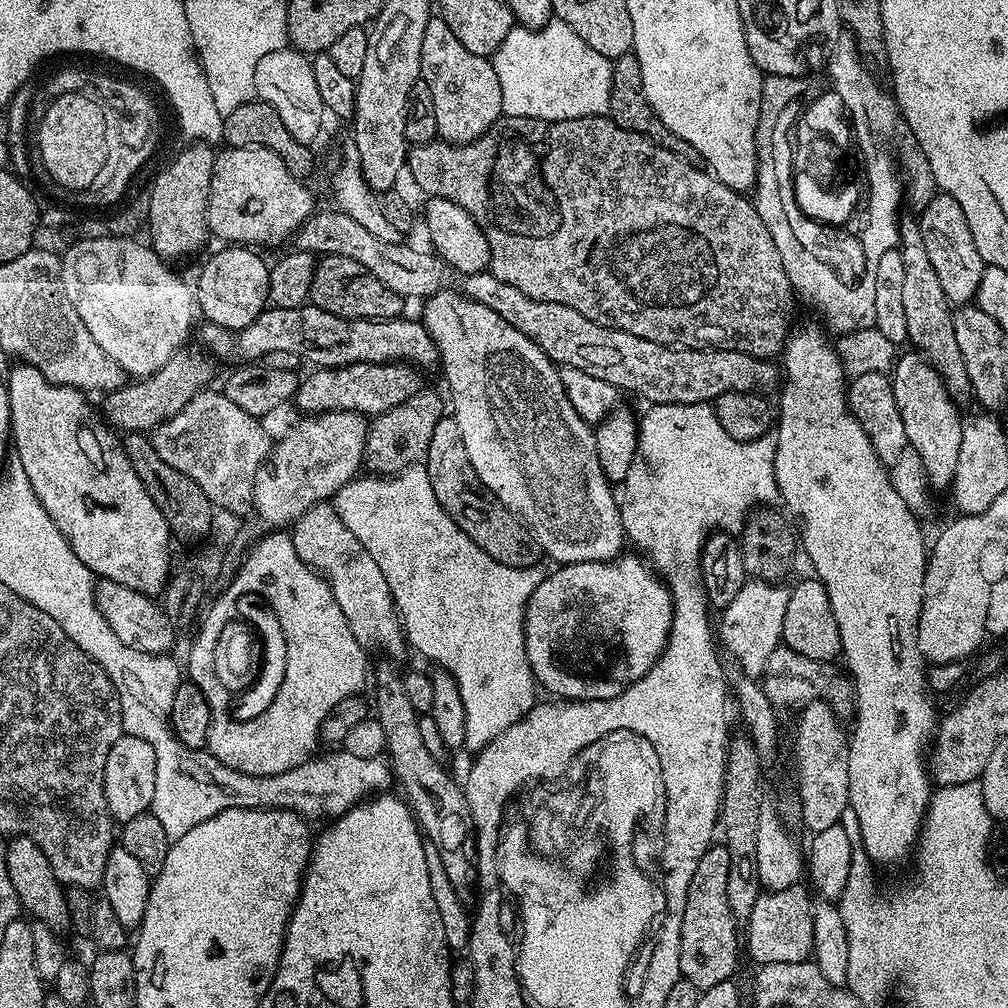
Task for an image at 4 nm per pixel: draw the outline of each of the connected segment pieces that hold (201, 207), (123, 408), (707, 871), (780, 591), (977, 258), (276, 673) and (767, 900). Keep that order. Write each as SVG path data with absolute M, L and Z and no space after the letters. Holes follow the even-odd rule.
M189 143L172 160L168 169L160 170L153 183L146 232L152 235L150 247L165 261L180 260L192 256L207 240L210 240L206 206L210 198L210 178L214 170L216 152L213 145Z
M191 346L180 348L170 356L169 361L154 374L125 383L118 391L103 397L102 416L113 428L120 432L148 432L185 408L186 402L194 394L203 391L213 374L211 357L201 349Z
M713 843L706 854L698 858L698 870L694 870L694 878L690 878L686 894L680 931L680 975L701 990L735 977L738 922L730 914L730 902L726 899L726 878L729 874L730 854L723 843Z
M749 579L742 590L738 590L734 602L719 613L719 643L723 651L728 651L728 656L739 661L742 670L748 673L763 673L769 654L781 647L782 618L786 618L786 602L790 602L790 591L784 587L780 582Z
M937 191L931 202L919 209L918 219L926 251L930 254L930 263L938 274L949 304L959 306L973 303L986 265L982 254L978 254L978 246L974 246L974 234L970 234L970 226L966 222L966 214L962 214L962 206L958 206L958 202L950 198L950 194Z
M252 624L242 628L232 628L232 644L228 648L220 648L224 652L224 660L220 660L220 672L224 672L224 684L232 684L228 688L228 696L224 696L224 712L236 720L236 724L248 724L248 720L260 720L272 704L276 704L276 696L280 696L280 688L284 688L284 676L288 676L288 640L284 640L282 632L252 632L252 640L244 636L244 632L252 632ZM260 652L272 652L272 664L256 664L252 668L252 680L248 680L248 704L244 704L244 692L240 692L240 680L244 680L244 672L236 668L236 660L252 660L252 656L260 656Z
M803 883L777 892L761 891L746 921L748 928L748 956L753 965L770 962L802 962L813 955L814 922L812 921L813 897Z

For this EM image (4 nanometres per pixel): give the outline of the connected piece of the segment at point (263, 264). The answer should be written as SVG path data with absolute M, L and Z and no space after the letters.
M224 246L204 264L200 277L194 283L194 300L198 312L210 324L240 332L253 324L269 303L268 270L269 261L259 256L259 251L248 246Z

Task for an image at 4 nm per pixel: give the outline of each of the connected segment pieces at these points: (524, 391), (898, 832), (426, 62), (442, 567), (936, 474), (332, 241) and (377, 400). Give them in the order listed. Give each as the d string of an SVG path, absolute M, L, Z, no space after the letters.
M444 290L433 291L423 301L425 304L422 323L428 329L433 342L436 343L436 348L440 351L439 363L444 364L444 376L448 379L449 393L447 392L447 395L450 397L450 414L458 422L462 433L462 443L466 445L466 454L470 457L470 466L474 466L474 474L478 474L482 486L486 486L486 490L490 490L490 494L494 494L494 498L498 498L498 502L502 502L502 506L506 506L506 510L513 512L532 531L533 538L540 543L541 553L547 559L549 556L550 559L556 560L552 562L560 566L577 564L578 562L615 560L617 556L621 555L623 548L620 547L625 547L626 544L624 527L620 525L618 496L617 493L616 496L612 493L615 492L613 485L609 484L601 468L601 463L598 462L596 434L593 425L584 421L575 412L574 406L567 398L566 390L560 381L561 369L552 363L550 357L533 340L526 338L526 334L522 334L522 330L510 326L510 322L506 322L506 318L494 314L494 310L490 310L490 306L482 306L456 290L453 292L440 291Z
M804 328L801 332L793 331L788 337L788 343L784 345L782 353L784 381L779 389L779 392L781 391L780 408L778 404L778 423L774 428L776 437L774 470L783 507L791 513L798 525L798 540L802 545L803 555L804 552L808 555L808 560L812 563L813 570L816 571L813 572L815 579L820 580L822 586L826 586L826 594L830 594L830 610L834 610L834 622L838 622L840 650L842 661L844 660L845 664L843 667L846 669L854 689L856 725L852 728L852 736L850 732L847 737L848 769L850 770L848 807L854 810L854 814L858 818L859 843L869 861L875 862L877 865L879 865L878 863L896 864L899 860L904 860L907 856L909 859L913 855L916 842L920 839L920 825L924 822L924 813L928 810L928 801L932 799L934 791L933 785L930 783L930 772L926 767L926 745L929 743L930 734L936 731L938 715L936 716L936 708L932 705L931 698L933 699L933 697L930 695L928 686L926 661L918 646L918 622L924 601L924 571L928 565L929 549L926 547L926 540L924 544L924 532L920 529L919 522L916 521L919 520L917 513L913 512L910 506L906 506L906 502L902 502L898 490L894 490L892 485L889 469L884 461L878 458L878 454L874 450L872 439L866 434L866 430L860 424L860 419L848 410L848 389L844 364L830 340L828 344L827 338L824 337L825 329L820 328Z
M434 18L426 26L426 34L422 37L422 62L420 63L420 79L426 82L430 90L430 98L434 98L434 119L438 122L437 137L447 144L469 144L474 142L490 126L504 116L502 106L502 86L498 86L498 74L494 74L494 66L487 56L470 54L458 37L450 31L450 26L439 18Z
M423 463L411 464L409 468L403 468L398 474L389 475L387 478L372 478L376 480L363 480L357 478L350 481L346 486L342 486L334 497L334 507L337 514L342 518L342 522L352 531L354 538L362 542L367 548L370 558L378 562L378 570L386 574L386 582L392 588L392 601L396 603L396 610L400 617L400 623L404 630L407 643L416 648L428 660L437 660L439 667L443 671L449 672L458 686L458 694L462 694L462 706L466 710L466 738L464 748L469 753L475 754L480 749L485 748L498 734L502 734L514 722L518 722L527 712L532 711L532 707L538 702L538 685L532 676L532 667L526 654L524 645L524 611L530 600L530 594L534 594L537 586L544 581L545 569L540 564L535 564L529 568L519 568L518 566L506 566L502 562L494 562L490 554L486 554L476 545L470 537L446 514L446 510L434 498L434 486L430 486L430 474Z
M915 350L902 351L895 357L890 372L894 402L902 414L902 426L906 430L908 447L922 458L922 466L933 489L951 489L954 470L958 470L958 450L962 446L962 430L965 421L960 420L957 401L946 390L942 378Z
M339 210L332 212L313 211L312 217L298 229L294 237L294 244L299 251L310 252L317 257L341 256L350 258L350 262L358 262L358 266L366 266L378 282L390 286L394 294L402 298L408 296L420 296L424 298L437 286L450 276L450 269L439 256L431 251L419 252L411 248L408 242L395 244L394 242L382 242L381 238L374 238L350 214Z
M408 362L347 364L341 368L316 368L305 380L303 377L299 381L294 404L297 404L304 414L359 412L365 418L375 418L421 391L420 372L419 367Z

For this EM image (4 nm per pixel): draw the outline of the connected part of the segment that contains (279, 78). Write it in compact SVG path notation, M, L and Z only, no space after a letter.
M289 46L274 54L266 54L266 58L262 58L254 69L254 86L259 100L274 106L278 118L282 118L292 137L303 144L315 145L315 140L320 136L320 127L324 124L326 109L318 94L318 85L314 83L311 59L305 53Z

